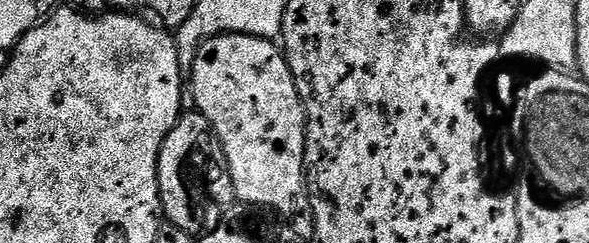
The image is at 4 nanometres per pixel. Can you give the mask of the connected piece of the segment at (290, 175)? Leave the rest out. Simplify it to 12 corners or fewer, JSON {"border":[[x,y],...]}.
{"border":[[273,40],[203,41],[188,85],[233,196],[310,209],[306,108]]}

